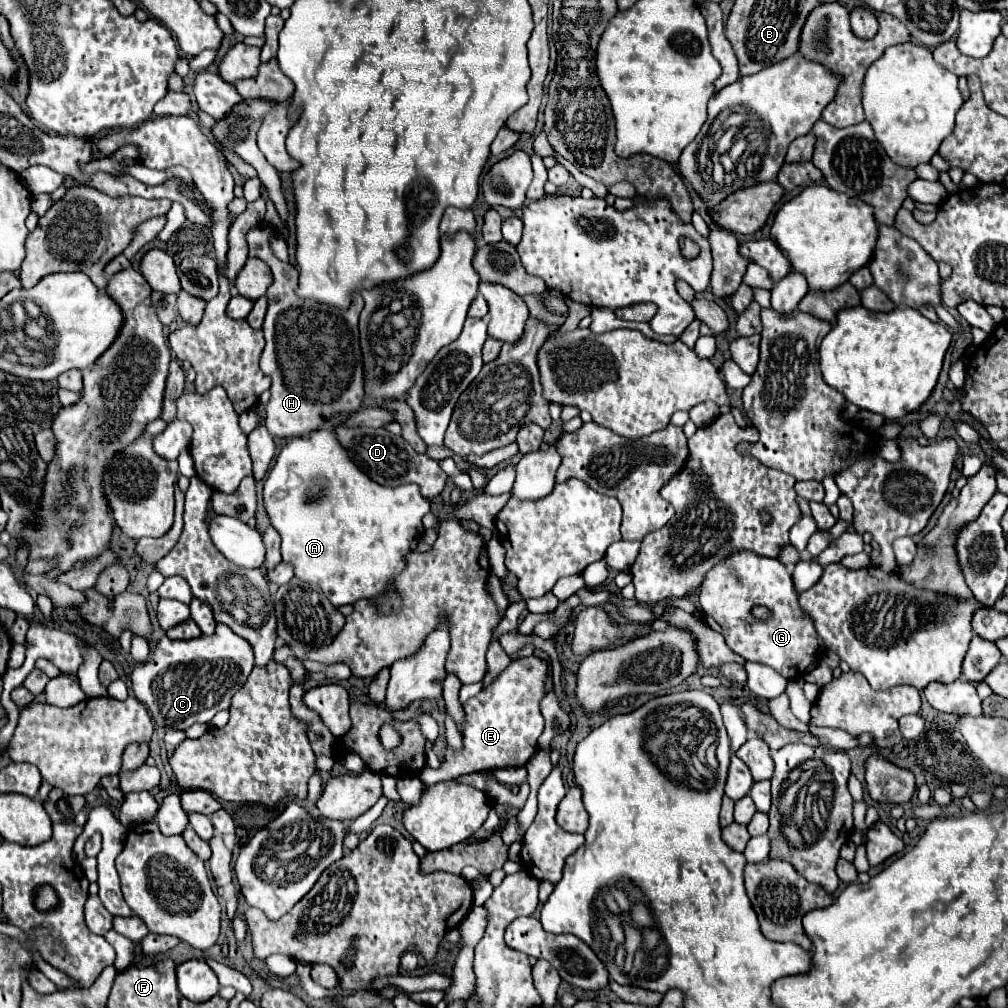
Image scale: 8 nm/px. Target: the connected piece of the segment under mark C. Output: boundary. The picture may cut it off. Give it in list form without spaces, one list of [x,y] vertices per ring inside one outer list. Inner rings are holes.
[[[217,624],[217,632],[211,636],[179,642],[163,636],[151,658],[131,672],[131,682],[137,700],[147,706],[157,726],[187,730],[195,722],[209,724],[217,712],[229,708],[233,694],[245,684],[253,666],[253,650],[249,642],[233,634],[229,626]],[[219,660],[221,672],[215,672]]]

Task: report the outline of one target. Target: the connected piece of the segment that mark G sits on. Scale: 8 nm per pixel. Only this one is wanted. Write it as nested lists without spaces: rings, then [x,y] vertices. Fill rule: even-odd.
[[[739,552],[713,566],[699,592],[703,620],[719,632],[727,646],[749,662],[771,666],[783,678],[791,678],[791,668],[805,672],[825,654],[823,640],[817,636],[811,618],[801,612],[789,570],[777,558],[763,558]],[[753,606],[767,606],[773,616],[761,622],[751,616]]]

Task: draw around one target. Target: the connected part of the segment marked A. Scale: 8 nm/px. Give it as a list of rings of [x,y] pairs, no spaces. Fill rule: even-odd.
[[[319,428],[309,438],[293,438],[287,442],[267,474],[263,502],[271,526],[281,536],[281,556],[293,566],[295,578],[319,586],[337,608],[381,594],[383,588],[401,574],[407,564],[405,556],[411,552],[411,542],[419,540],[425,532],[421,520],[431,510],[431,502],[421,496],[419,486],[405,484],[387,488],[367,478],[347,458],[331,428]],[[315,482],[325,484],[325,494],[309,502],[309,488]]]

